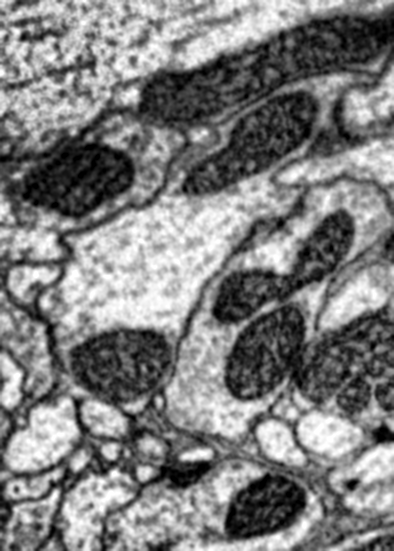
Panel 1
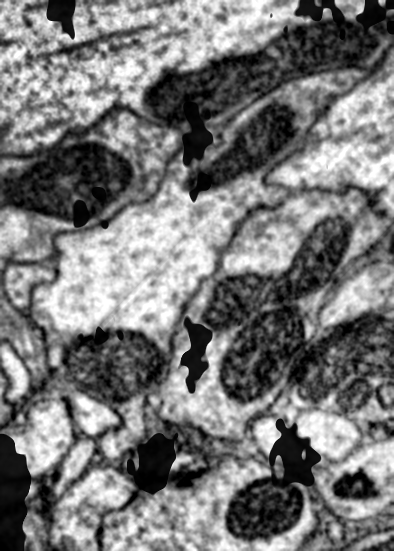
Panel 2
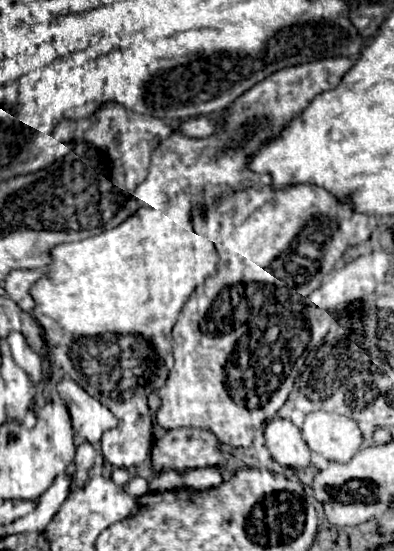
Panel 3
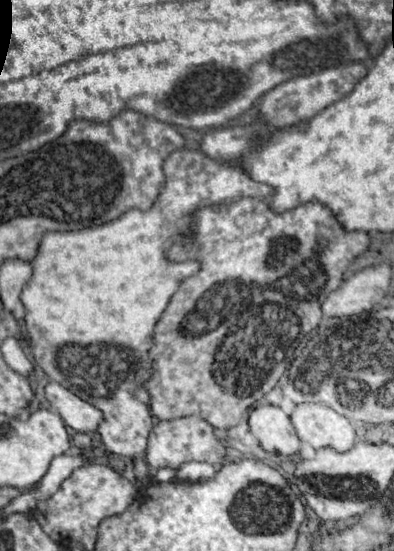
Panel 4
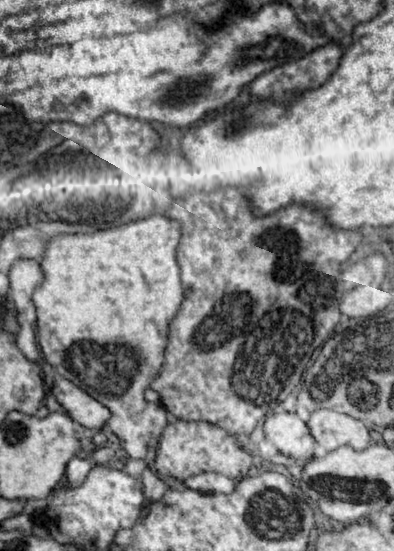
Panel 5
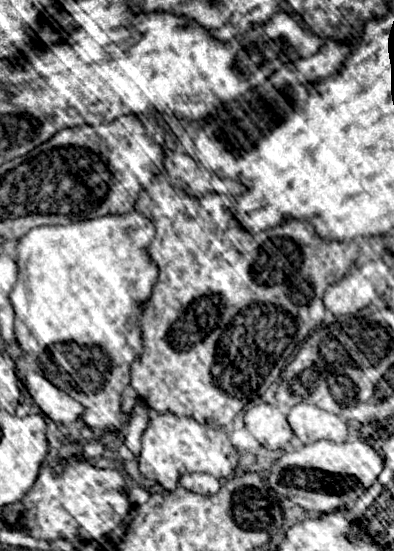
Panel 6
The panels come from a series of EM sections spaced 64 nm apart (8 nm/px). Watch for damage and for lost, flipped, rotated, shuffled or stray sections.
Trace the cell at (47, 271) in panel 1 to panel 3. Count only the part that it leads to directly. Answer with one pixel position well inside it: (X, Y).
(19, 280)

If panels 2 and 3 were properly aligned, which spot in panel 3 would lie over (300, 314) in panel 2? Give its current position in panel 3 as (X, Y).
(311, 317)

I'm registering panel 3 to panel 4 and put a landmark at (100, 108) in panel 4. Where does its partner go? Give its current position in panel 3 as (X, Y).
(88, 103)

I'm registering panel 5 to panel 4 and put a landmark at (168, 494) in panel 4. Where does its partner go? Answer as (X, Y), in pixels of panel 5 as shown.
(181, 499)

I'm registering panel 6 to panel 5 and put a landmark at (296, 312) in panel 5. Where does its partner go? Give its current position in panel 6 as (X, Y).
(278, 311)

